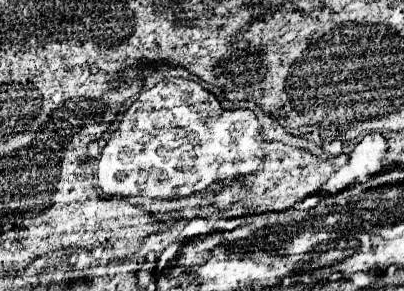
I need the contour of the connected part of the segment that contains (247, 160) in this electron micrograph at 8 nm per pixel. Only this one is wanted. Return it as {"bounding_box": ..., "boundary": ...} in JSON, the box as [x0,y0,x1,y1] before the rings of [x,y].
{"bounding_box":[92,79,262,205],"boundary":[[[164,79],[152,89],[142,91],[140,99],[124,113],[118,131],[112,133],[102,155],[96,157],[98,179],[97,163],[92,165],[94,186],[102,189],[107,197],[131,197],[128,201],[135,205],[150,204],[152,199],[147,197],[187,197],[212,183],[254,173],[262,163],[260,131],[262,127],[254,111],[226,111],[220,107],[220,101],[198,83]]]}

